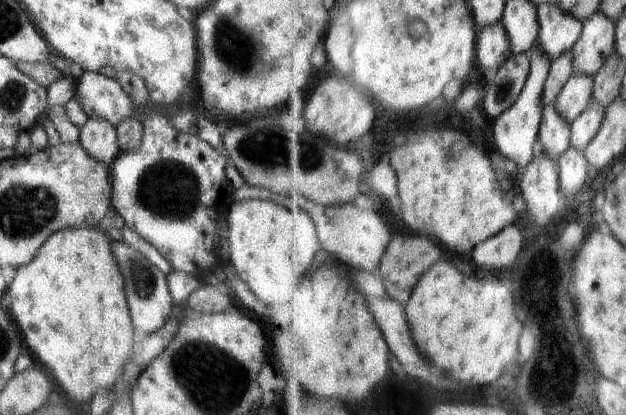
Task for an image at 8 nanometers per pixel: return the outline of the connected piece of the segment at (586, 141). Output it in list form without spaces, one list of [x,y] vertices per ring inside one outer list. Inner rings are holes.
[[[593,101],[587,108],[587,111],[583,113],[582,117],[573,123],[572,144],[581,153],[586,153],[589,145],[593,143],[597,134],[601,131],[605,117],[605,105],[601,105],[599,101]]]

